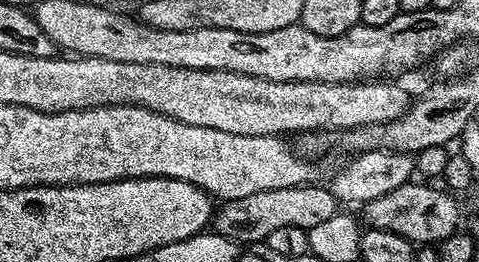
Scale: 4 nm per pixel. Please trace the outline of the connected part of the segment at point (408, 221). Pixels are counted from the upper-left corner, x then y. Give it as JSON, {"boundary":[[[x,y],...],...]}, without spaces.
{"boundary":[[[410,182],[391,190],[391,194],[383,194],[383,198],[375,198],[370,204],[364,205],[364,223],[371,228],[391,230],[391,234],[399,234],[415,246],[440,245],[441,241],[458,231],[461,208],[457,205],[458,197],[454,193],[441,186],[433,187],[437,186],[429,182]]]}

